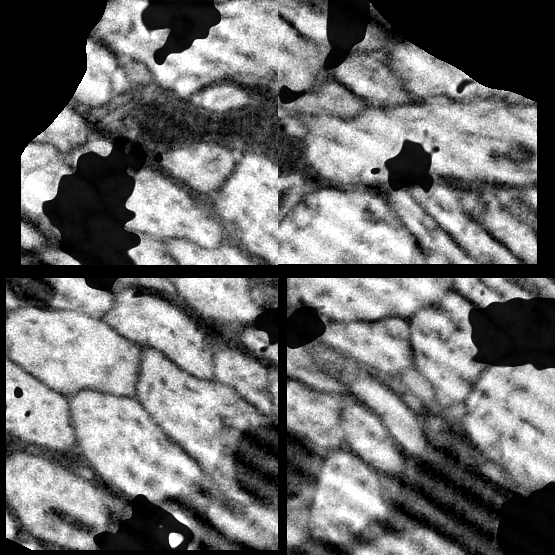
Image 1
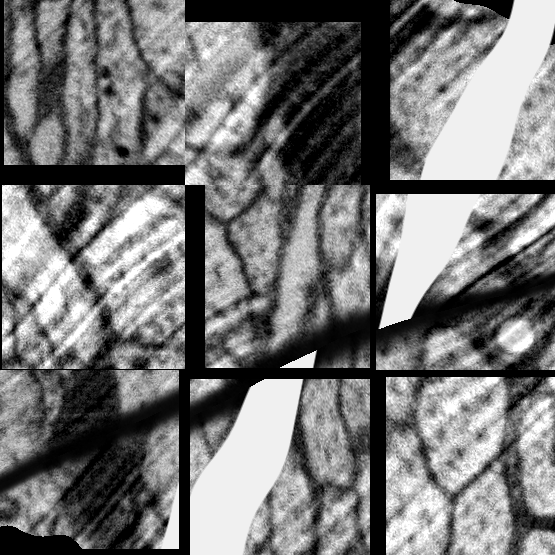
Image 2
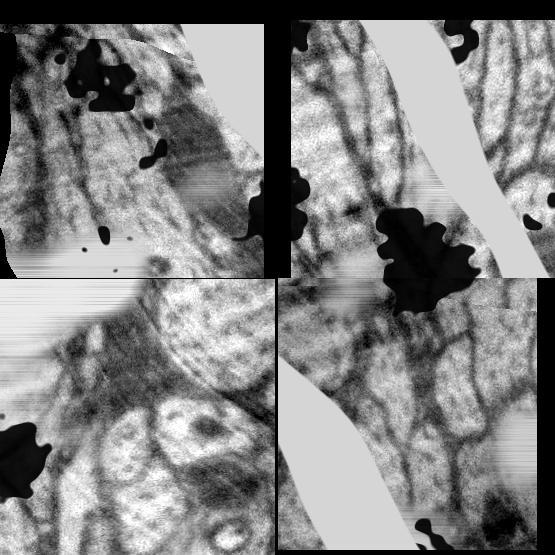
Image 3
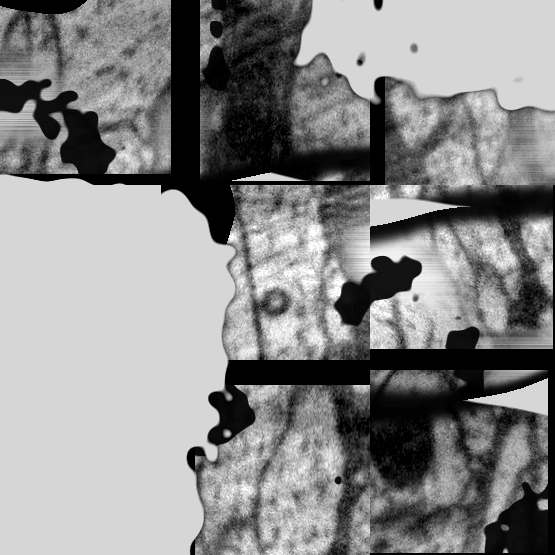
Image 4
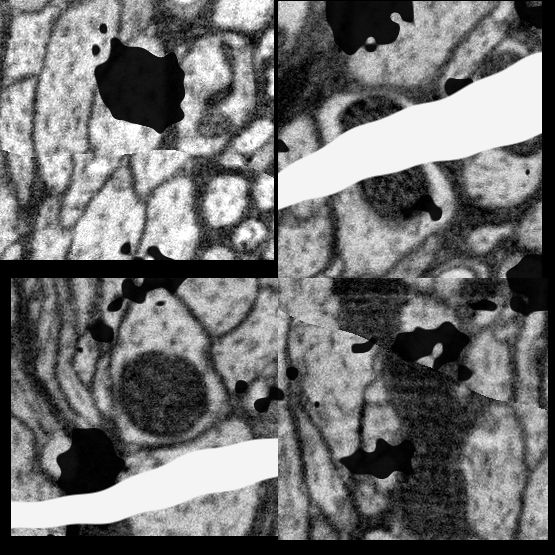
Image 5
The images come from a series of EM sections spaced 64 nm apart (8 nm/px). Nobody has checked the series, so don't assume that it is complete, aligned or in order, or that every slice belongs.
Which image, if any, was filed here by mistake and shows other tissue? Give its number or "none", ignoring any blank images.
none

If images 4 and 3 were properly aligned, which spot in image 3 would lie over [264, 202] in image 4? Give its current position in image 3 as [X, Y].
[116, 175]

